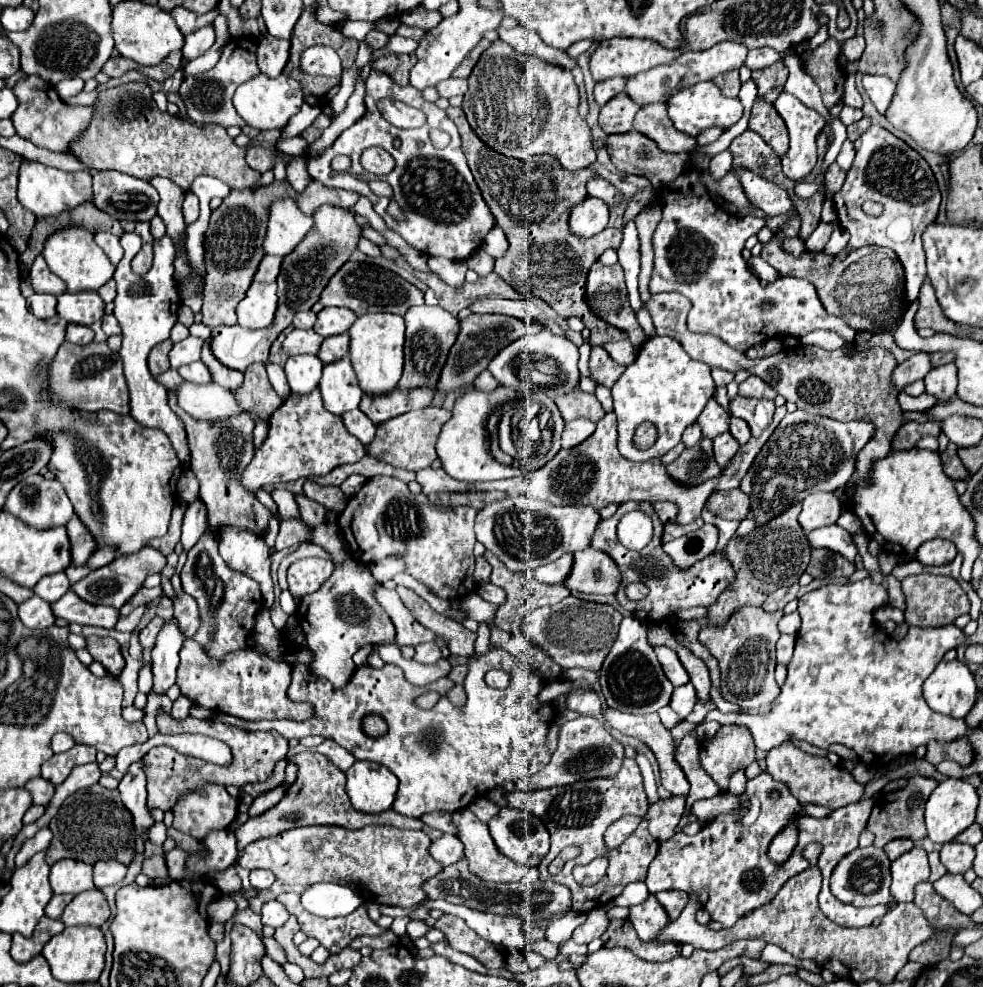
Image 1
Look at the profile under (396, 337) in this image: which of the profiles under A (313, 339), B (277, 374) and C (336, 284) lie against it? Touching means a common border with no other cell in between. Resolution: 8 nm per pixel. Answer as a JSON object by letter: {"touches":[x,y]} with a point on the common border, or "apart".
{"A":"apart","B":"apart","C":{"touches":[382,312]}}

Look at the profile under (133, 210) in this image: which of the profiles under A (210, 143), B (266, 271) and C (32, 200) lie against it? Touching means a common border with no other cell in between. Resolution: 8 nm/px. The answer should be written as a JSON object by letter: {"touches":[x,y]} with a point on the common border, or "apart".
{"A":{"touches":[122,172]},"B":"apart","C":{"touches":[92,186]}}

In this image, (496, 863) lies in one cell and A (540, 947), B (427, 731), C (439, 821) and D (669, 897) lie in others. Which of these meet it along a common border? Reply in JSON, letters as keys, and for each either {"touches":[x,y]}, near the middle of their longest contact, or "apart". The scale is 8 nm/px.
{"A":"apart","B":{"touches":[459,808]},"C":{"touches":[454,824]},"D":"apart"}

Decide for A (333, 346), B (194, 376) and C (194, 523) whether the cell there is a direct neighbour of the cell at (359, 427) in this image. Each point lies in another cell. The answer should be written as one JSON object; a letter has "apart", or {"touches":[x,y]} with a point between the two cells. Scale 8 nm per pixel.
{"A":"apart","B":"apart","C":"apart"}

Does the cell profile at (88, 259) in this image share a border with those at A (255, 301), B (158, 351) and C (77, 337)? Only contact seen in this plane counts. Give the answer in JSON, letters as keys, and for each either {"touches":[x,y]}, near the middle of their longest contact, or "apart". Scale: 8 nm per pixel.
{"A":"apart","B":"apart","C":"apart"}

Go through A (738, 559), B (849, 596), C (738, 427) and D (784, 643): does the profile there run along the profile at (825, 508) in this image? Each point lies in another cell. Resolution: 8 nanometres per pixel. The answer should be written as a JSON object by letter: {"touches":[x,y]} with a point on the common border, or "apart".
{"A":{"touches":[798,520]},"B":"apart","C":"apart","D":"apart"}

